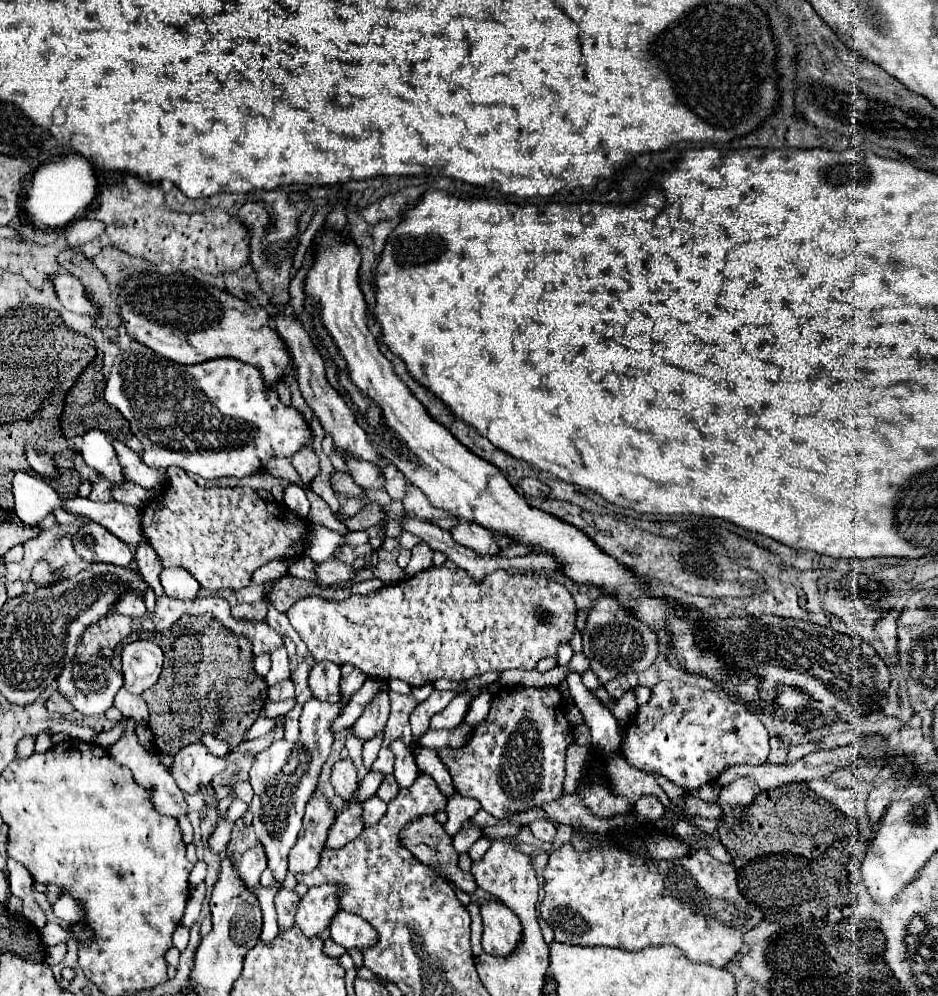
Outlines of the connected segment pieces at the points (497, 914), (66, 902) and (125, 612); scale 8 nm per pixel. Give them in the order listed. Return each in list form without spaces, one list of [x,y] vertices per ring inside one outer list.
[[[488,900],[480,906],[484,934],[482,948],[492,956],[510,956],[522,940],[522,922],[520,918],[498,900]]]
[[[70,894],[60,896],[52,908],[54,908],[54,914],[68,924],[82,922],[86,918],[86,910],[82,910],[82,904],[76,898],[72,898]]]
[[[126,590],[120,594],[118,602],[114,604],[114,610],[116,614],[122,614],[122,616],[132,616],[132,618],[138,618],[138,616],[144,616],[146,614],[146,606],[144,606],[144,598],[140,592],[136,590]]]

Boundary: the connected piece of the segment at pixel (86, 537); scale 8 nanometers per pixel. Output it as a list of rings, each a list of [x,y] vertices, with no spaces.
[[[96,522],[84,524],[74,536],[74,550],[86,562],[104,562],[114,566],[128,566],[134,556],[130,548]]]

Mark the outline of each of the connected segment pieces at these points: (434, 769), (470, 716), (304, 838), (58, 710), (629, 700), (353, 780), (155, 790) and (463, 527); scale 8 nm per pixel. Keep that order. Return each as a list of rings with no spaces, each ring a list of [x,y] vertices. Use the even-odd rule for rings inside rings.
[[[420,746],[420,748],[416,750],[414,758],[416,758],[418,768],[420,768],[422,772],[430,774],[430,776],[436,780],[438,788],[442,790],[442,794],[446,794],[446,796],[452,796],[452,794],[454,794],[454,786],[452,786],[450,772],[448,772],[448,768],[442,764],[442,760],[440,760],[440,756],[438,756],[436,750],[430,750],[430,748]]]
[[[480,694],[480,698],[474,698],[464,722],[470,726],[478,726],[490,710],[490,702],[492,702],[492,694]]]
[[[316,788],[306,804],[302,830],[294,848],[288,854],[288,872],[312,872],[320,862],[320,852],[326,842],[326,834],[336,820],[336,810],[326,796]]]
[[[54,692],[50,696],[50,700],[48,700],[48,712],[58,714],[58,716],[64,716],[64,714],[74,712],[74,708],[70,706],[70,702],[66,702],[66,698],[62,698],[58,692]]]
[[[628,690],[620,700],[616,700],[616,702],[602,702],[610,712],[612,712],[612,716],[624,726],[624,724],[628,724],[630,720],[634,720],[634,714],[636,714],[636,710],[638,710],[638,704],[636,704],[636,694],[634,694],[634,690]]]
[[[350,758],[346,760],[338,760],[332,768],[332,786],[336,790],[336,794],[340,794],[344,800],[352,800],[356,796],[358,790],[358,772],[352,764]]]
[[[126,718],[126,720],[124,720],[122,738],[108,750],[110,756],[132,772],[132,778],[134,778],[134,782],[138,782],[138,786],[142,786],[144,790],[150,792],[152,808],[154,808],[158,814],[164,814],[164,816],[170,816],[170,818],[178,818],[178,816],[186,814],[186,800],[184,800],[182,790],[176,786],[172,774],[166,772],[164,766],[158,762],[158,756],[156,756],[156,754],[150,754],[146,748],[140,746],[140,742],[138,742],[138,738],[136,738],[136,732],[134,732],[134,726],[136,726],[136,722],[134,722],[132,718]]]
[[[456,524],[452,528],[452,536],[458,544],[474,550],[480,556],[496,556],[500,546],[494,540],[494,534],[480,524]]]

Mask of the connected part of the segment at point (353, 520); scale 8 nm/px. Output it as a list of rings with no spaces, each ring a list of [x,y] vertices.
[[[368,502],[358,514],[350,516],[344,524],[348,526],[348,530],[368,530],[386,520],[388,520],[386,510],[378,502]]]

